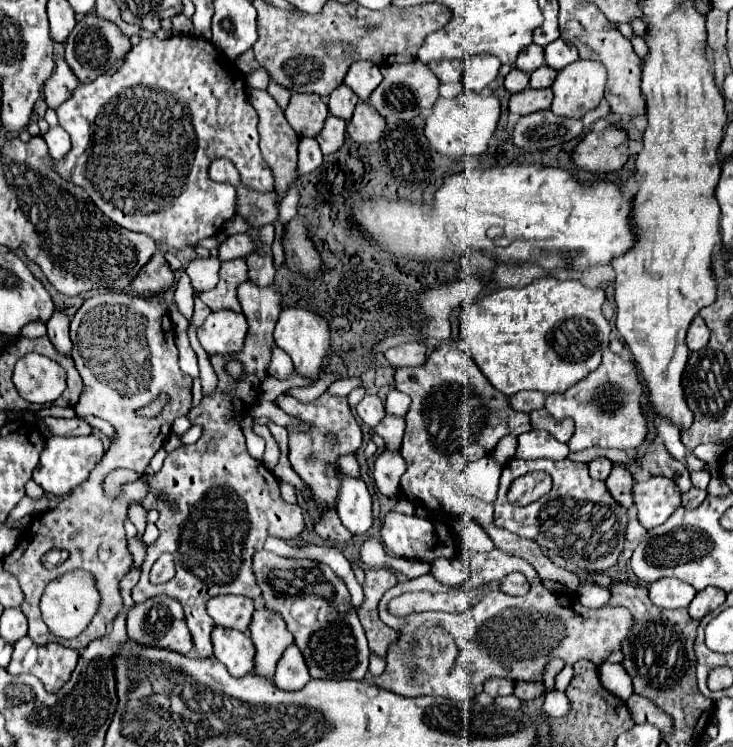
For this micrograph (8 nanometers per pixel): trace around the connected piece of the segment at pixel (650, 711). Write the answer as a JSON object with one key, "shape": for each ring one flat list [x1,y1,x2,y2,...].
{"shape":[[632,693,630,699,626,701,626,707,636,723,652,723,660,731,670,731,672,729,672,719,664,711,660,711,648,697,642,697,638,693]]}

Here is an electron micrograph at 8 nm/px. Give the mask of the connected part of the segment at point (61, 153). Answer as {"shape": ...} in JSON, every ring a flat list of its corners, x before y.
{"shape":[[50,127,50,131,44,135,44,141,48,143,50,155,56,161,62,161,68,155,68,151,72,149,70,137,68,137,68,133,62,127]]}

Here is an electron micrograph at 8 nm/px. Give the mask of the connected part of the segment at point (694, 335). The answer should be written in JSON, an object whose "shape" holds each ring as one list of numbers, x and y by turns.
{"shape":[[694,317,694,321,688,327,688,335,686,335,686,345,690,351,698,351,702,349,710,339,710,331,706,327,706,323,700,317]]}

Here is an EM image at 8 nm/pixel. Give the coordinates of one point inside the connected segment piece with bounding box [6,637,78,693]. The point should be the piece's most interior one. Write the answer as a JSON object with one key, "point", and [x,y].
{"point":[53,664]}

